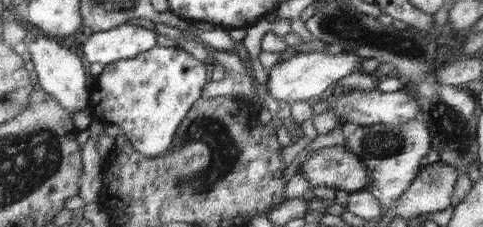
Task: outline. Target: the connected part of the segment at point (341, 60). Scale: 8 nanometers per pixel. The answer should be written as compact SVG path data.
M339 50L299 53L289 60L277 62L275 66L267 70L269 75L267 90L272 98L283 102L317 102L333 82L353 73L363 72L362 64L362 58L359 55Z

